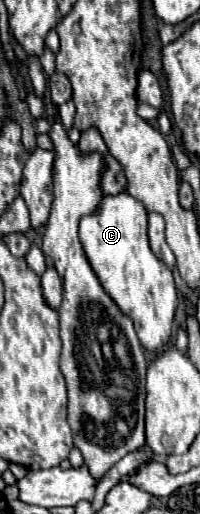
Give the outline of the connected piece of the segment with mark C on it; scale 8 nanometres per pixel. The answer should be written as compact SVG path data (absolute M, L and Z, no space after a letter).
M127 192L105 196L101 212L81 220L79 238L105 292L133 320L141 346L151 352L163 348L171 338L178 294L171 270L149 248L145 206Z

